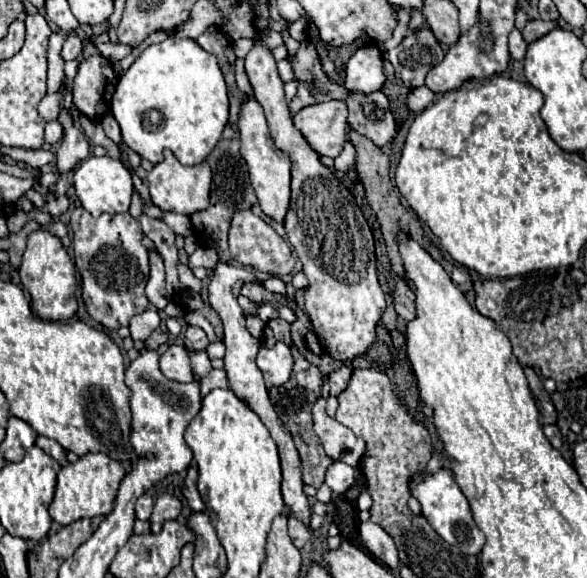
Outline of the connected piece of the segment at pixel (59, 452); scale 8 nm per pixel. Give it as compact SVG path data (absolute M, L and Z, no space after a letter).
M39 435L37 437L37 441L35 441L35 445L37 447L41 447L47 455L51 455L53 459L57 459L61 465L65 465L67 463L67 459L65 459L65 449L57 443L57 441L53 441L53 439L49 439L49 437L43 437L43 435Z

